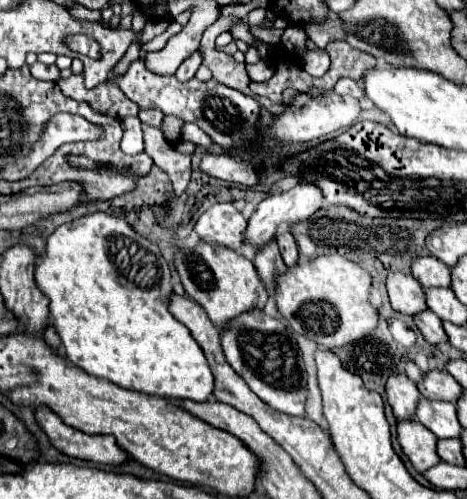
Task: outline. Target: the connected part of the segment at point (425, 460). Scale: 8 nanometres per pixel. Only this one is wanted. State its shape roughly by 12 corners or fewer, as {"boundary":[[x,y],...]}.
{"boundary":[[399,422],[397,438],[417,472],[437,466],[437,438],[421,422]]}

